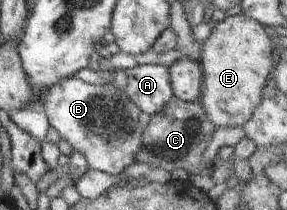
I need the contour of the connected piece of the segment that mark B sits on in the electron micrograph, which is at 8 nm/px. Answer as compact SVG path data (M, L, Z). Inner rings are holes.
M75 78L60 80L42 96L41 107L49 123L58 130L61 138L69 142L74 151L86 156L90 169L106 172L108 176L118 176L130 164L135 163L136 152L142 146L141 134L144 125L139 121L142 110L114 84L96 85Z

